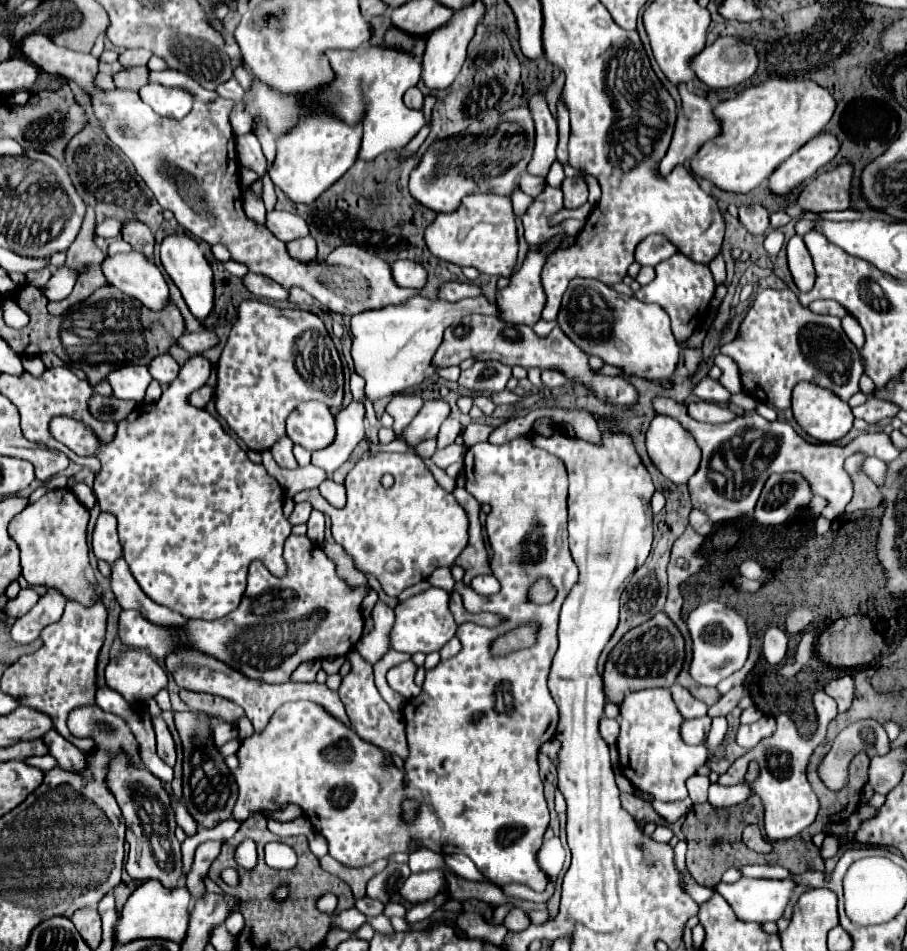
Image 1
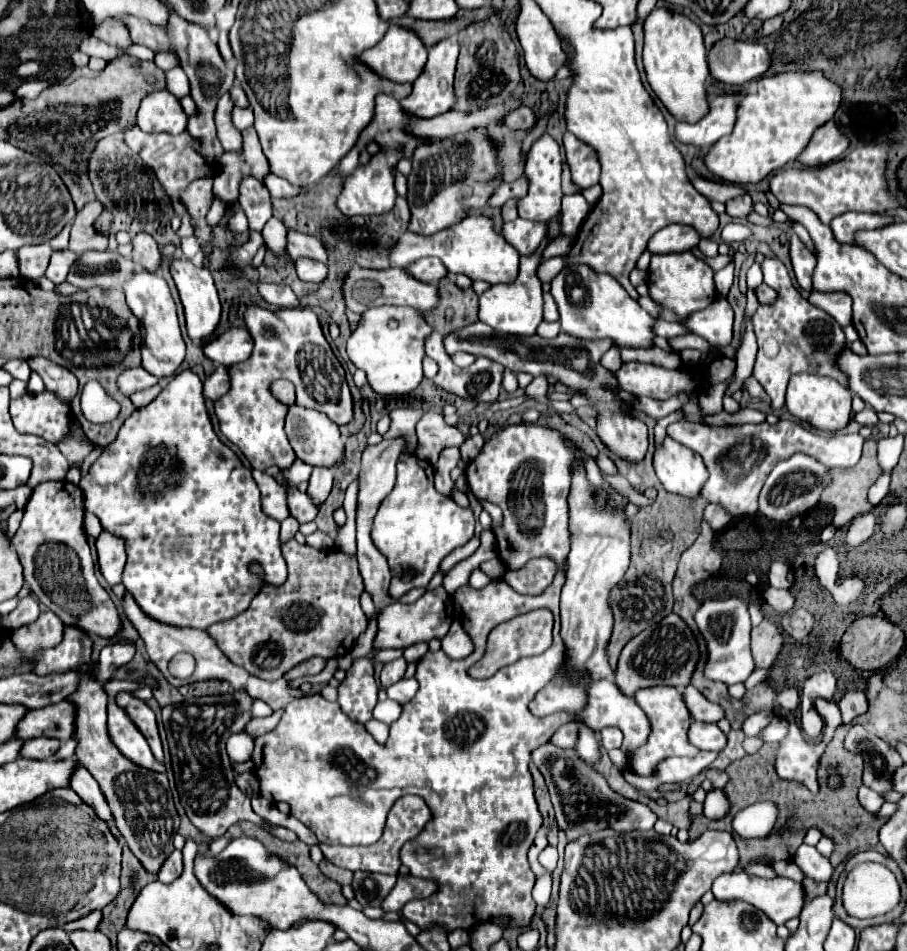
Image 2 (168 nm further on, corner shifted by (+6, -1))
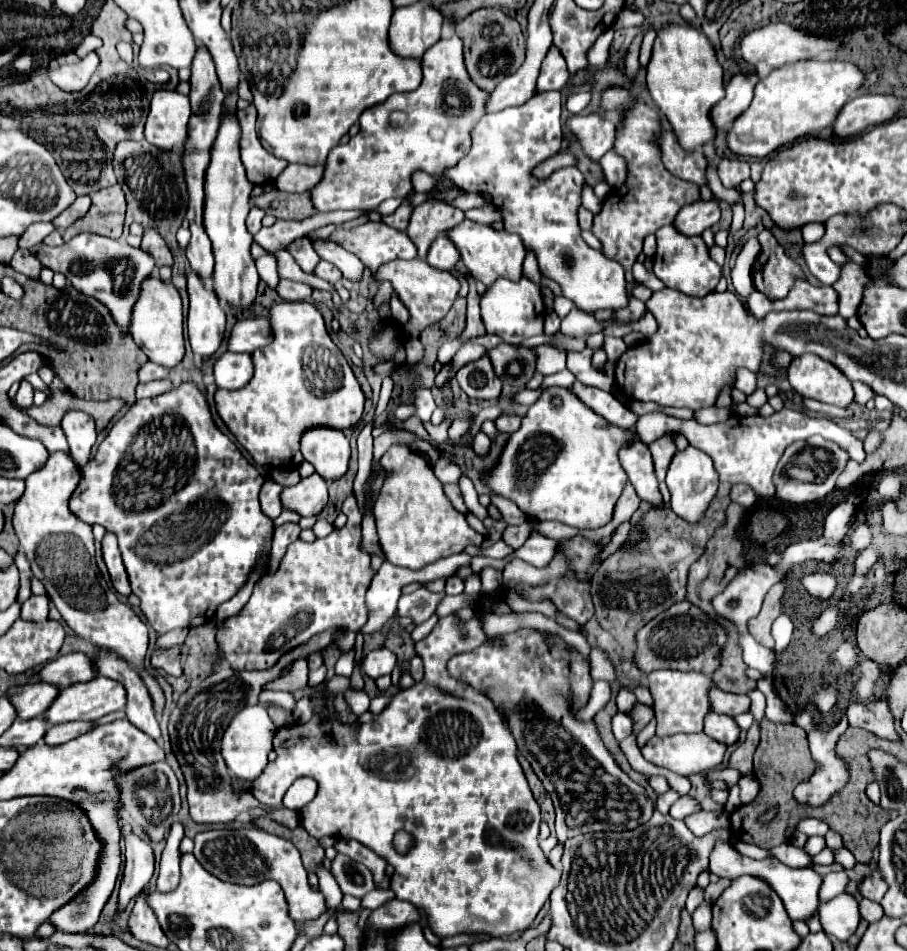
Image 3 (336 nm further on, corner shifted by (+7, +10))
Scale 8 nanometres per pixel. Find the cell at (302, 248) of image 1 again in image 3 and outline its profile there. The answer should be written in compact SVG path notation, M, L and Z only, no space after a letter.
M320 261L318 267L316 267L316 277L322 277L322 279L326 279L328 283L334 285L336 281L342 279L342 273L340 273L332 263L328 263L328 261Z

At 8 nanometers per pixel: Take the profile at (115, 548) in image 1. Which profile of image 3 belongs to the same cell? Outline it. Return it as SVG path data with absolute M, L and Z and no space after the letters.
M106 533L104 541L102 541L102 553L104 553L104 561L106 561L114 589L120 595L128 597L132 593L132 589L130 589L130 583L128 583L126 569L122 565L122 557L120 557L120 549L118 549L118 541L116 541L114 533Z

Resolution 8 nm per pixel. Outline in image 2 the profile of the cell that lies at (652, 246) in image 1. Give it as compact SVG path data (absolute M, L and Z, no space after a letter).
M671 224L653 234L653 238L647 244L647 250L651 254L671 254L671 252L685 252L693 246L697 246L699 234L691 226Z

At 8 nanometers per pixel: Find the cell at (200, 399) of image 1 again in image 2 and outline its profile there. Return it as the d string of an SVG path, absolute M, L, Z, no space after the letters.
M219 366L205 382L203 382L203 396L207 400L219 400L229 390L229 376L225 366Z

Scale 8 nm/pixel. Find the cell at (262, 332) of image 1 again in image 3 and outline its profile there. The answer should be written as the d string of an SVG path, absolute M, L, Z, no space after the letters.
M274 305L270 309L270 321L273 341L252 353L256 369L252 381L238 391L216 391L214 401L226 427L258 465L298 469L304 461L300 453L304 431L312 427L332 427L340 431L354 427L362 417L366 397L348 361L332 343L324 319L314 305Z

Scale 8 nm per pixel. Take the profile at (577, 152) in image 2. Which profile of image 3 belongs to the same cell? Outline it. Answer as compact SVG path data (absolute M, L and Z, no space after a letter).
M600 113L574 115L568 119L568 129L578 135L586 155L594 161L598 161L606 151L614 147L616 123Z

